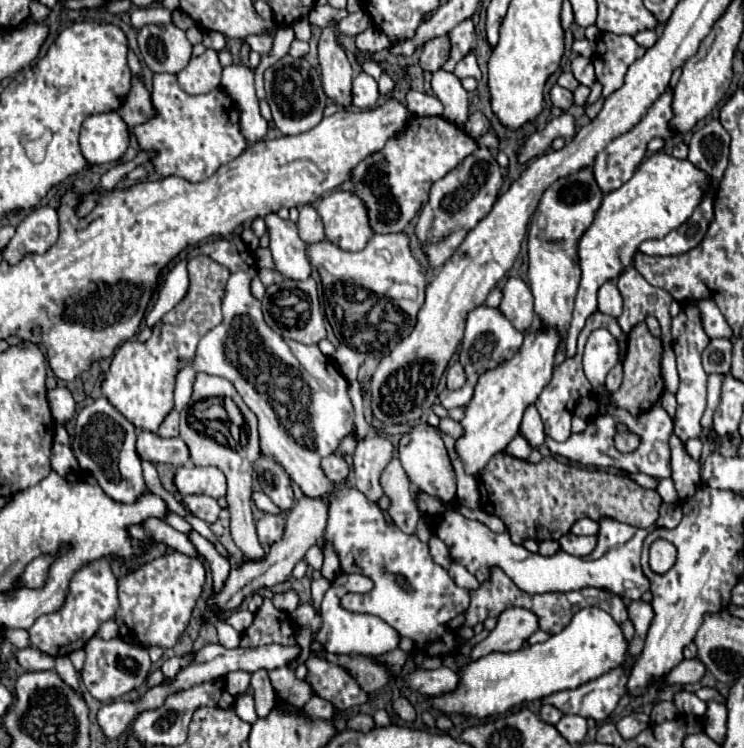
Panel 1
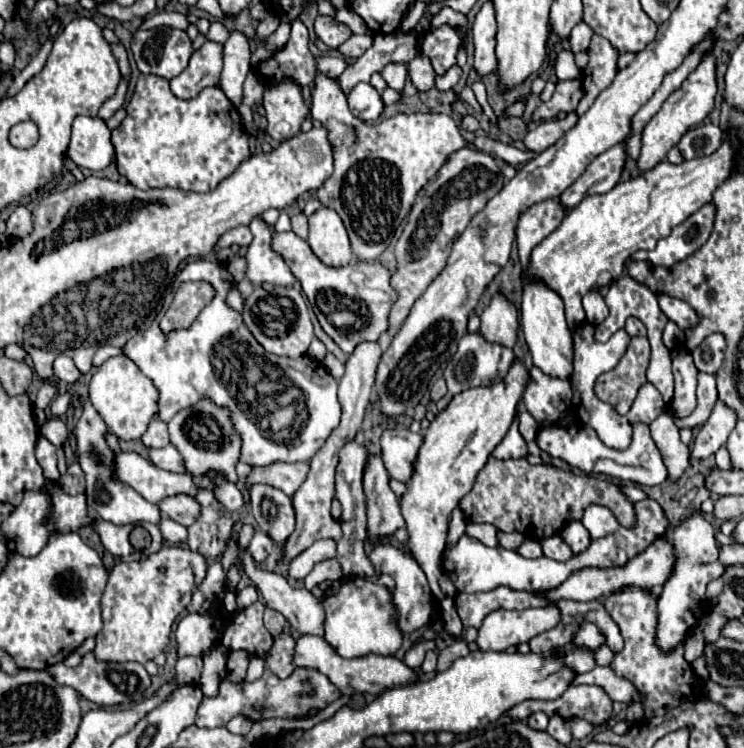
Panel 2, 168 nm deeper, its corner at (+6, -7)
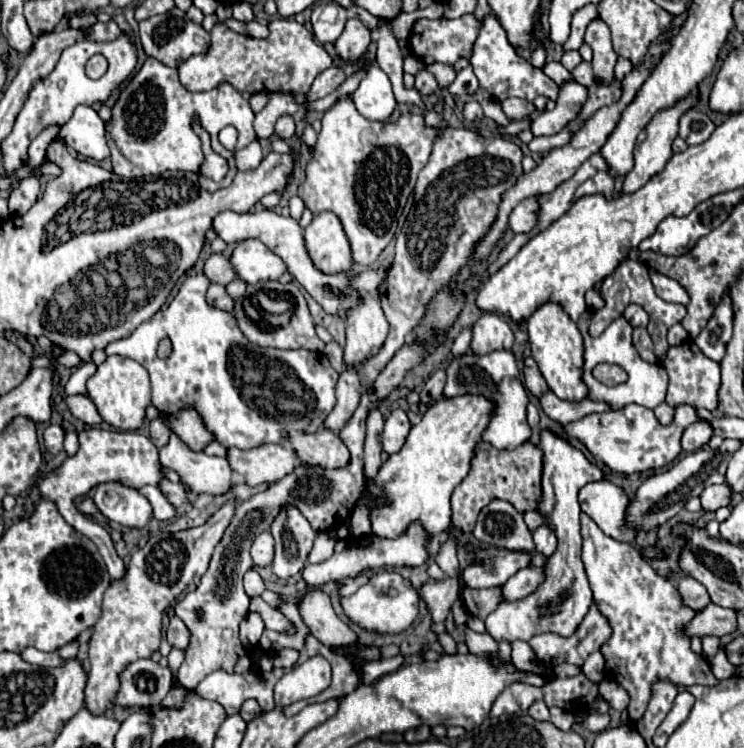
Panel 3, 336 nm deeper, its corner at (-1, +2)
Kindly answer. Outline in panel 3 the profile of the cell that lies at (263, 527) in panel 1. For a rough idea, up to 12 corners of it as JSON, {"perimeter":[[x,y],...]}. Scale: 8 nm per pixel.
{"perimeter":[[258,535],[250,555],[258,567],[272,565],[274,539]]}

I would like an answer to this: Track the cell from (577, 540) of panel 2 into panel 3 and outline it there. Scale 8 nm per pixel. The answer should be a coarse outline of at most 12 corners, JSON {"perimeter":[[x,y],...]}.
{"perimeter":[[580,513],[582,561],[612,627],[604,675],[628,691],[650,683],[718,685],[690,649],[696,613],[634,543]]}

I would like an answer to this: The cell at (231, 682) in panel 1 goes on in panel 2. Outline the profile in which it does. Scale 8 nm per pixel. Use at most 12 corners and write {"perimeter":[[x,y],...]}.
{"perimeter":[[229,652],[227,680],[243,682],[247,674],[247,652]]}

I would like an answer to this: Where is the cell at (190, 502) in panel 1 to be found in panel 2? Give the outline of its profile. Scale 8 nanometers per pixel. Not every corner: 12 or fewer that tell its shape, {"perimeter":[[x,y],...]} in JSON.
{"perimeter":[[179,494],[159,502],[163,516],[191,526],[201,516],[195,498]]}

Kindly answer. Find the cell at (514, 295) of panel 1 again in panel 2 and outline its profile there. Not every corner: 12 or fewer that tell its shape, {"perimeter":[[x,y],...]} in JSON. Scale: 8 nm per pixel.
{"perimeter":[[497,292],[481,314],[479,330],[489,342],[513,348],[517,306]]}

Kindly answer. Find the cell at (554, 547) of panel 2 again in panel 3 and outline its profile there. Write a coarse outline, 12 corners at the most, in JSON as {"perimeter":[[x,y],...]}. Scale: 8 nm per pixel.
{"perimeter":[[546,525],[534,529],[534,551],[550,557],[556,535]]}

